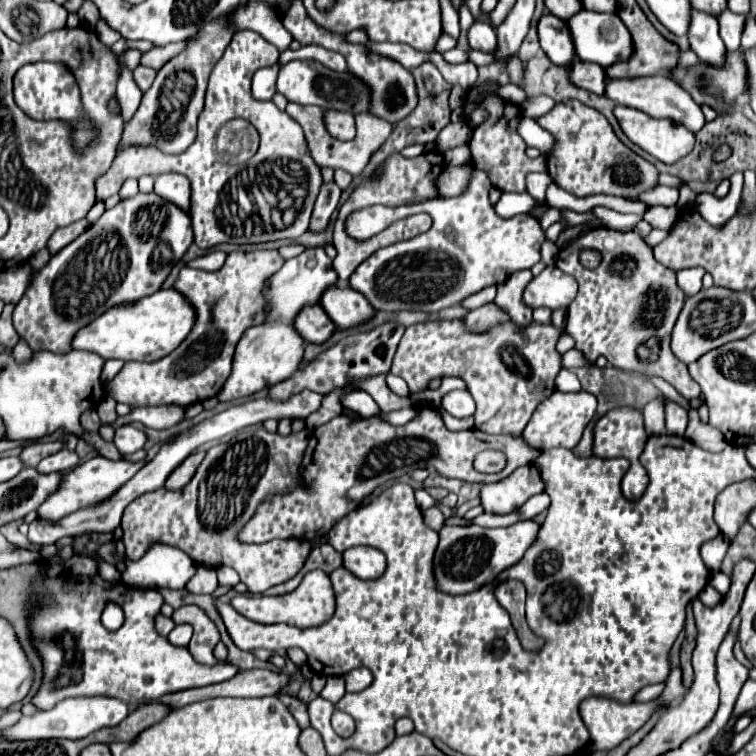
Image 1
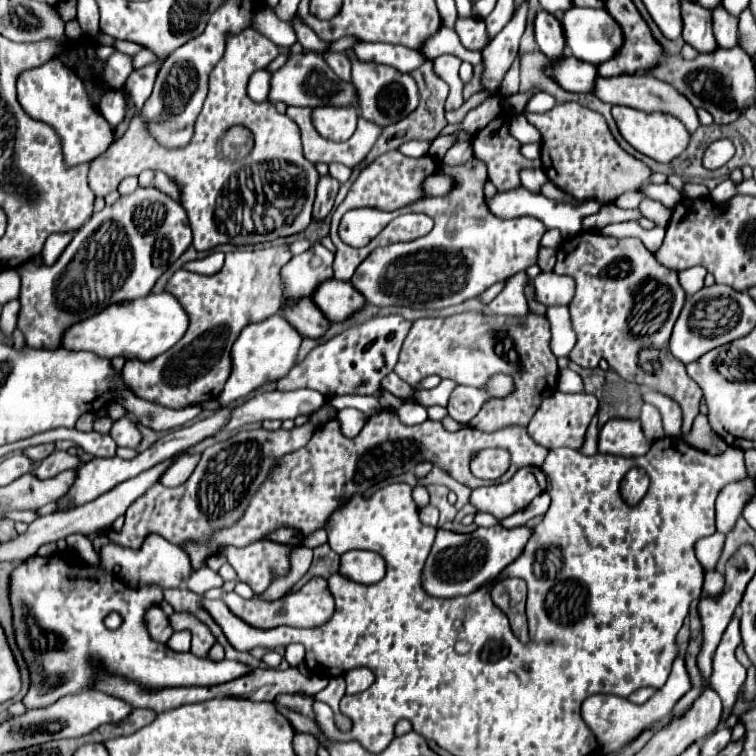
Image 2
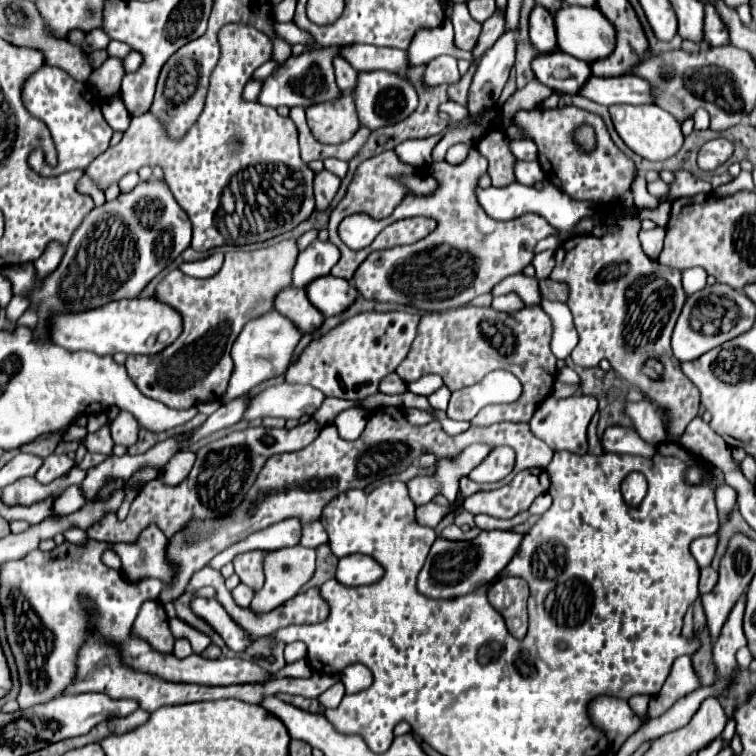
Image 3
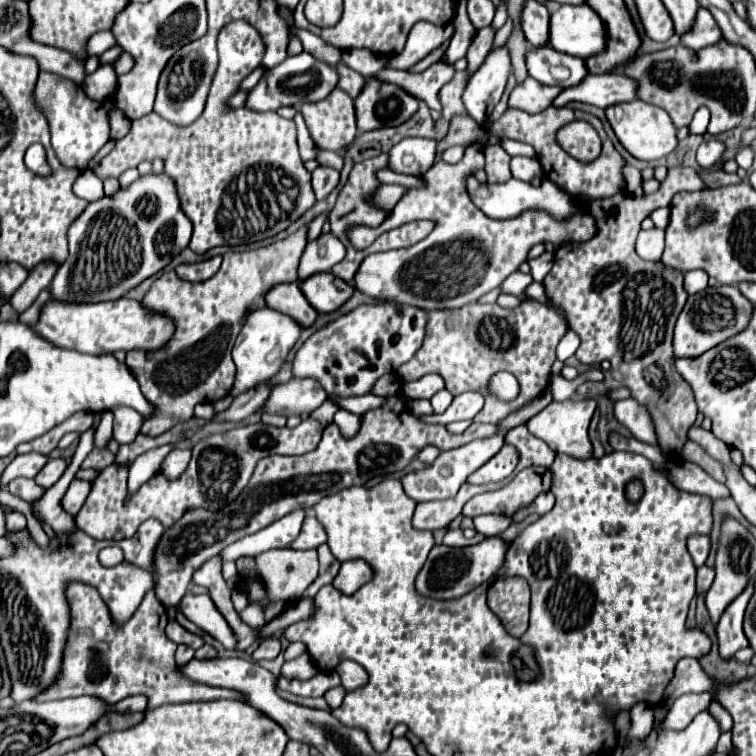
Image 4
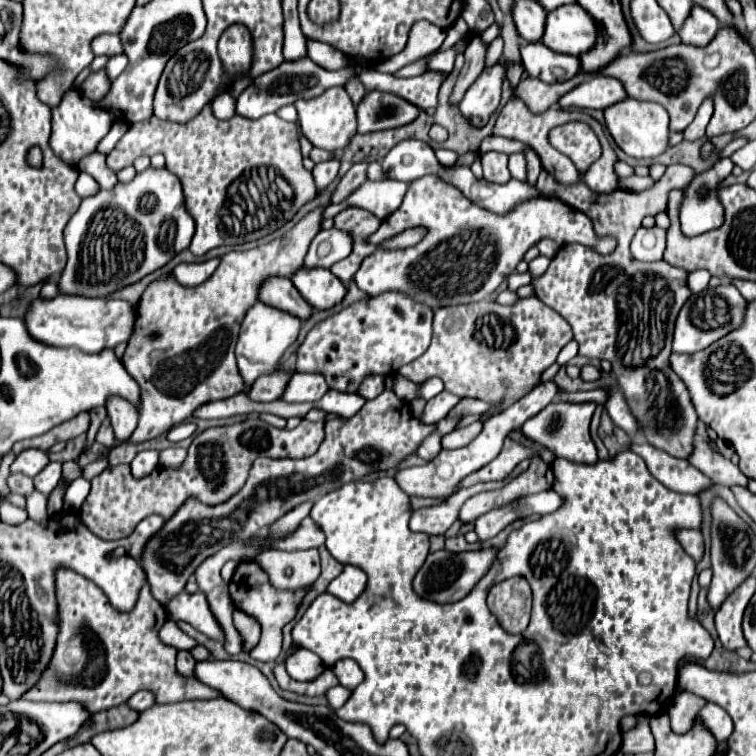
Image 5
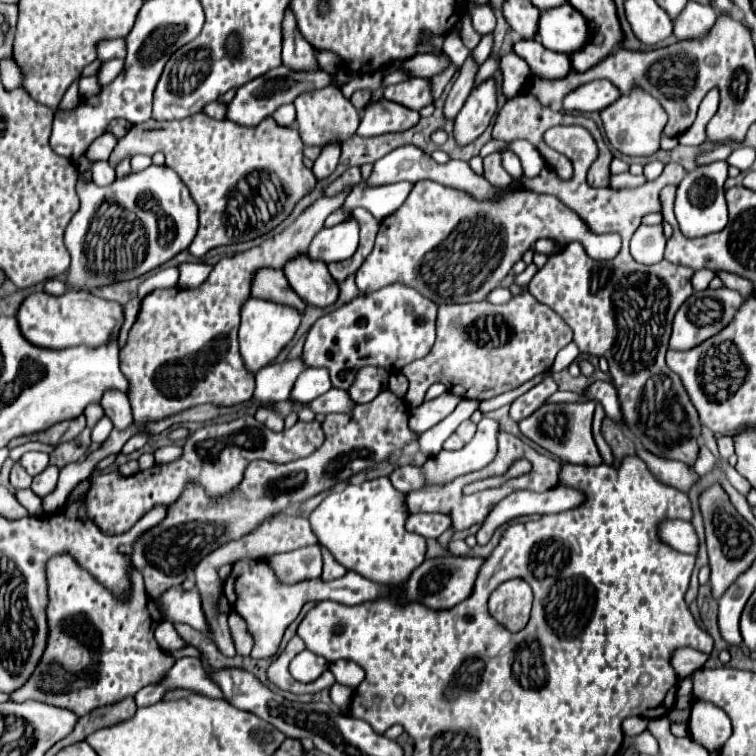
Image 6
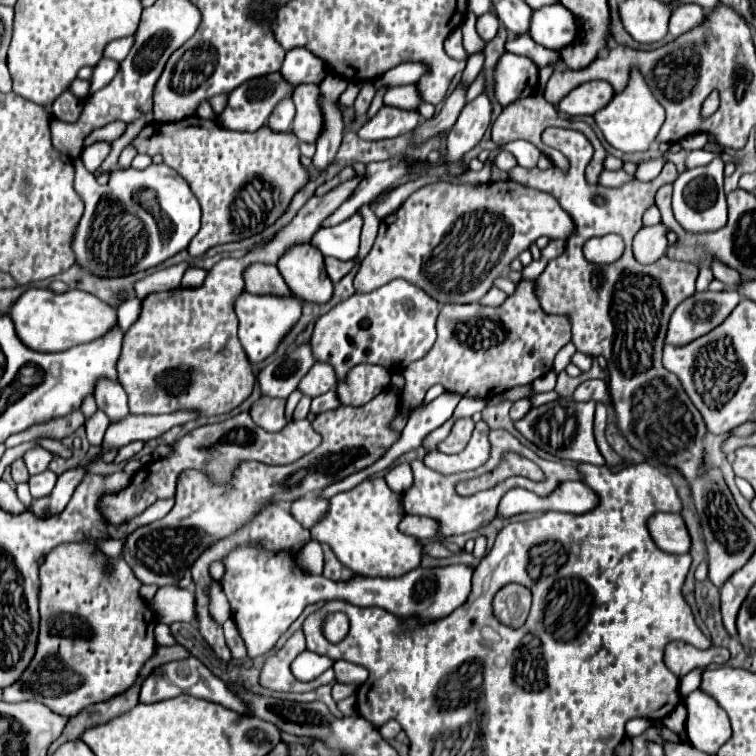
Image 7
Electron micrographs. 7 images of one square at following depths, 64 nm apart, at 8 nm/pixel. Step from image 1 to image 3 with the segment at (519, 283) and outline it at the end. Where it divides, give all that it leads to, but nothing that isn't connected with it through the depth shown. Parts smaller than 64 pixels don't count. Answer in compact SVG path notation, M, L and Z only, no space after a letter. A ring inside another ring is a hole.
M504 294L504 296L496 296L492 306L500 312L516 312L518 308L524 306L524 302L516 294Z

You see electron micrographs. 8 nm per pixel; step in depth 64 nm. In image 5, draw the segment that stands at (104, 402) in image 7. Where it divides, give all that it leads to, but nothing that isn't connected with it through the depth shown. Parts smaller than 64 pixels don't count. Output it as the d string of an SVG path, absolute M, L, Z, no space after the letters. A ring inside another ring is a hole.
M112 398L112 400L108 400L106 410L108 410L108 416L112 420L116 440L126 442L132 436L136 424L138 424L136 408L132 408L132 404L128 404L128 400Z

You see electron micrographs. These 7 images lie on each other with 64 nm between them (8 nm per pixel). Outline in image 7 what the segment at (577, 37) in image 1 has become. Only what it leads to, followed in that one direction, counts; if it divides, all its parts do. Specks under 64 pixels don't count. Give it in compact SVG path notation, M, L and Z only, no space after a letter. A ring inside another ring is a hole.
M552 4L532 12L532 24L528 28L528 34L534 42L550 50L560 50L576 40L578 26L576 18L564 6Z

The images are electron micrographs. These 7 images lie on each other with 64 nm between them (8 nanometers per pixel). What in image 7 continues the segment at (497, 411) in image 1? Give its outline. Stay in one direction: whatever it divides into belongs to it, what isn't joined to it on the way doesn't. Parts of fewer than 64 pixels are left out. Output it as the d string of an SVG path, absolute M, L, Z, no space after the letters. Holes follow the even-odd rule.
M520 280L516 292L498 308L444 304L436 322L438 338L432 350L402 372L406 380L400 392L402 404L416 408L434 384L442 384L448 392L490 400L494 394L530 384L550 372L554 356L570 342L570 318L532 312L532 306L540 306L534 280Z

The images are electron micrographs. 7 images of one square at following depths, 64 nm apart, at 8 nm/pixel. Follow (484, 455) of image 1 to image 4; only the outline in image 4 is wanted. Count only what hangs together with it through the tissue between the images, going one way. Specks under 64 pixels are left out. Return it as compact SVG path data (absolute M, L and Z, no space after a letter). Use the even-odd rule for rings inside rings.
M504 444L504 448L490 458L482 468L478 468L472 476L468 476L468 484L486 484L486 482L498 482L504 480L514 472L518 464L518 452L512 444Z

